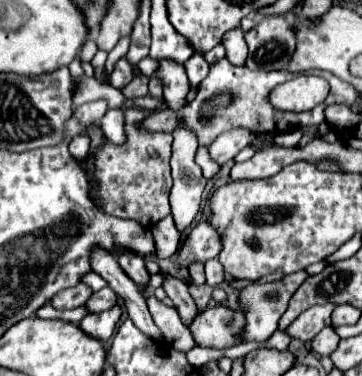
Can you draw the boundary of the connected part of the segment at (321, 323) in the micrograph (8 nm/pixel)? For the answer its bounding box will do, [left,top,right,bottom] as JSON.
[286,302,336,342]

